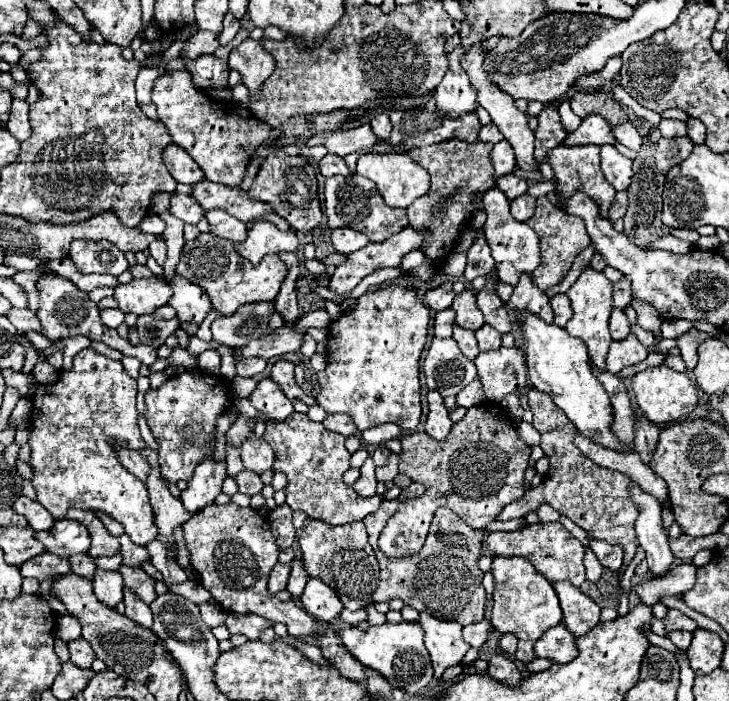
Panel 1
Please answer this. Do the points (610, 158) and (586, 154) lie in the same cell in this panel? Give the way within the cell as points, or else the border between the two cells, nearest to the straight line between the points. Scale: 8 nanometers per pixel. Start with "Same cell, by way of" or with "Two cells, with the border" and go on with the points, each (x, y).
Two cells, with the border (600, 146), (601, 171), (603, 172), (603, 175), (605, 175), (605, 177), (607, 178), (607, 181), (618, 192)

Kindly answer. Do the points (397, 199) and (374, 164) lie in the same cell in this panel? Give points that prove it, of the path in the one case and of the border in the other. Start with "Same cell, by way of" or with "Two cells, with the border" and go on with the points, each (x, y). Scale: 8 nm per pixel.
Same cell, by way of (392, 181)

